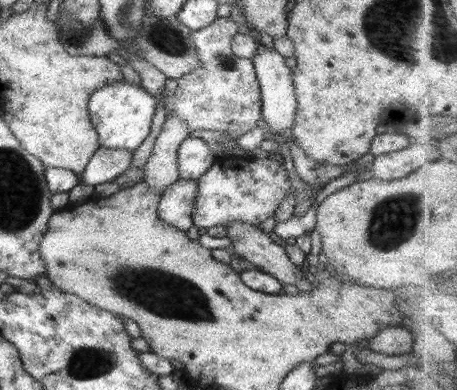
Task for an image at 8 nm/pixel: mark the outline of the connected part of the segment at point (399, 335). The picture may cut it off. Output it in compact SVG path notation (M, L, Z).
M403 325L391 326L380 329L368 342L368 349L375 353L401 355L412 351L413 335Z

